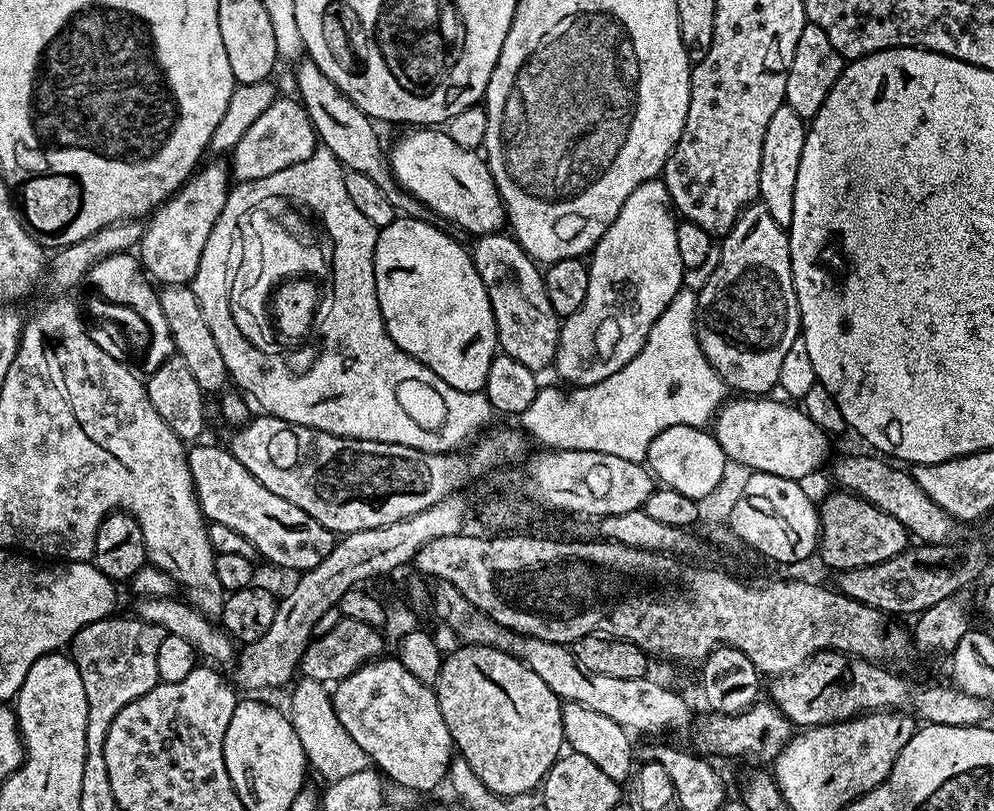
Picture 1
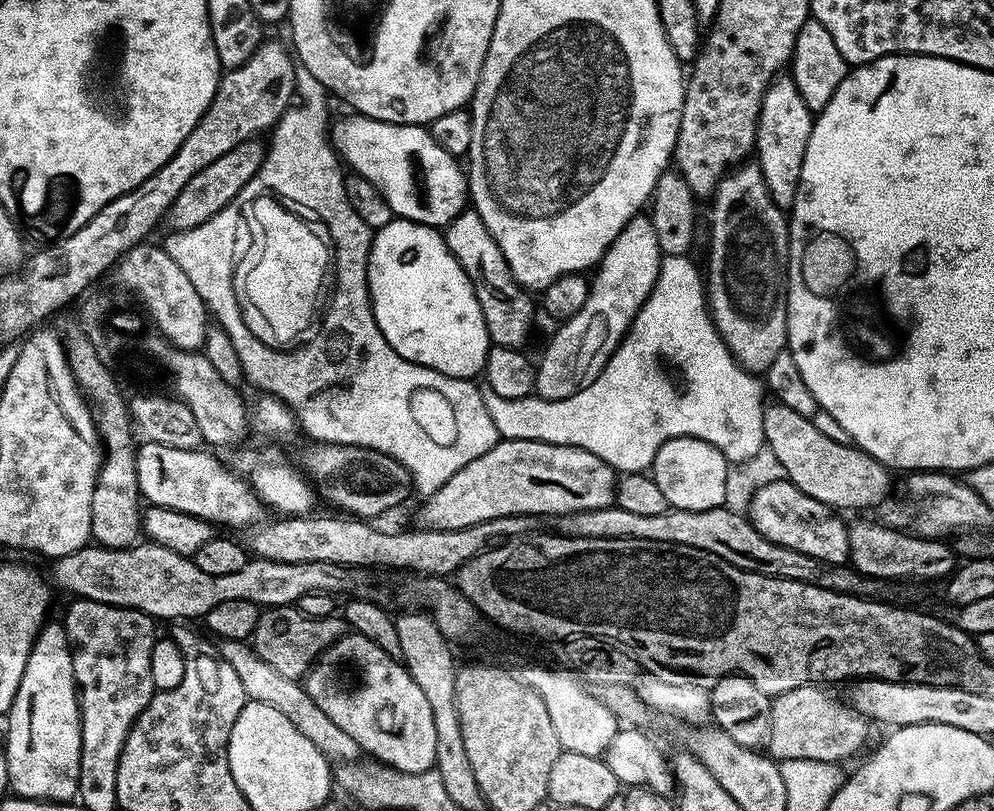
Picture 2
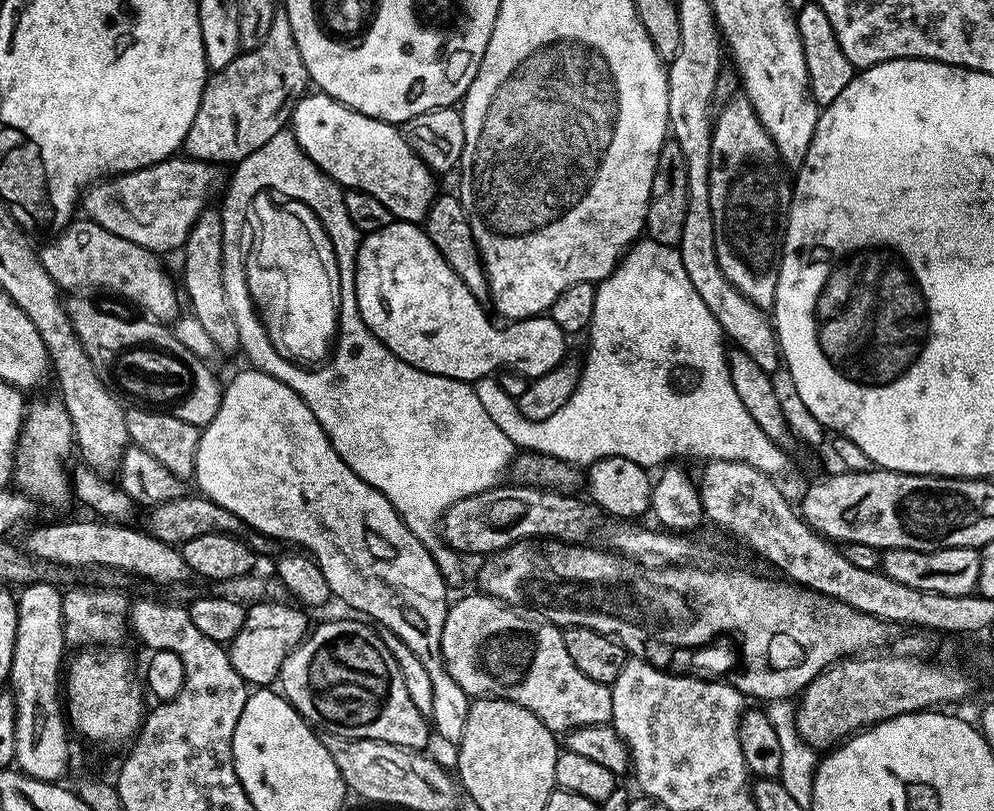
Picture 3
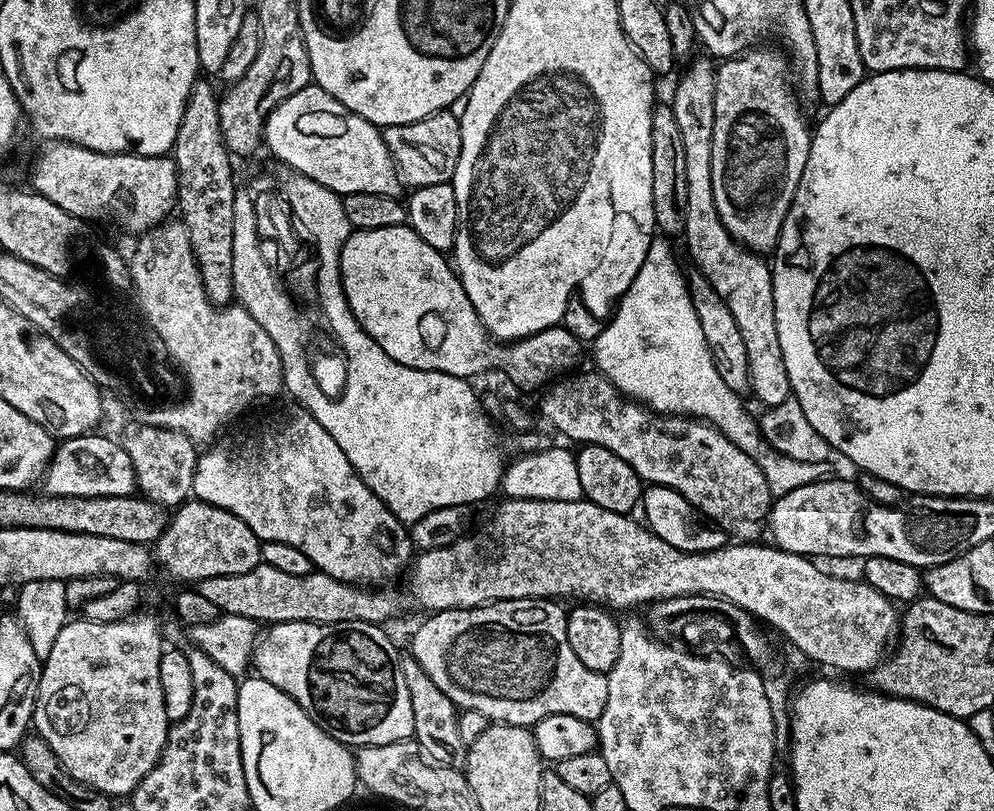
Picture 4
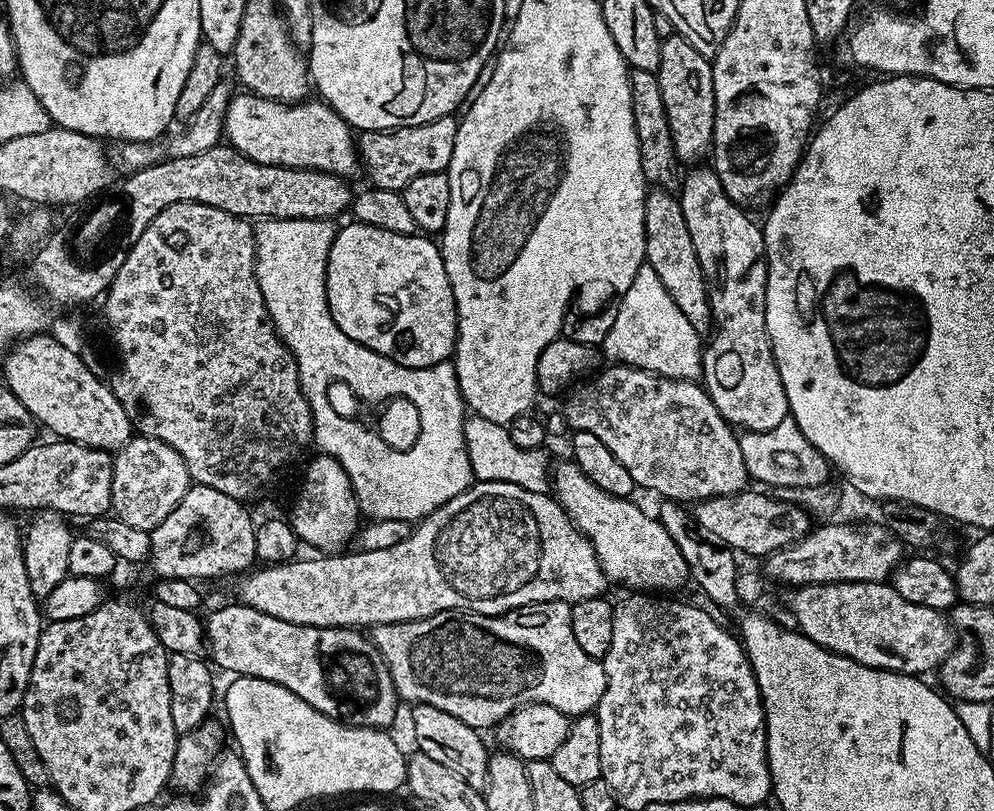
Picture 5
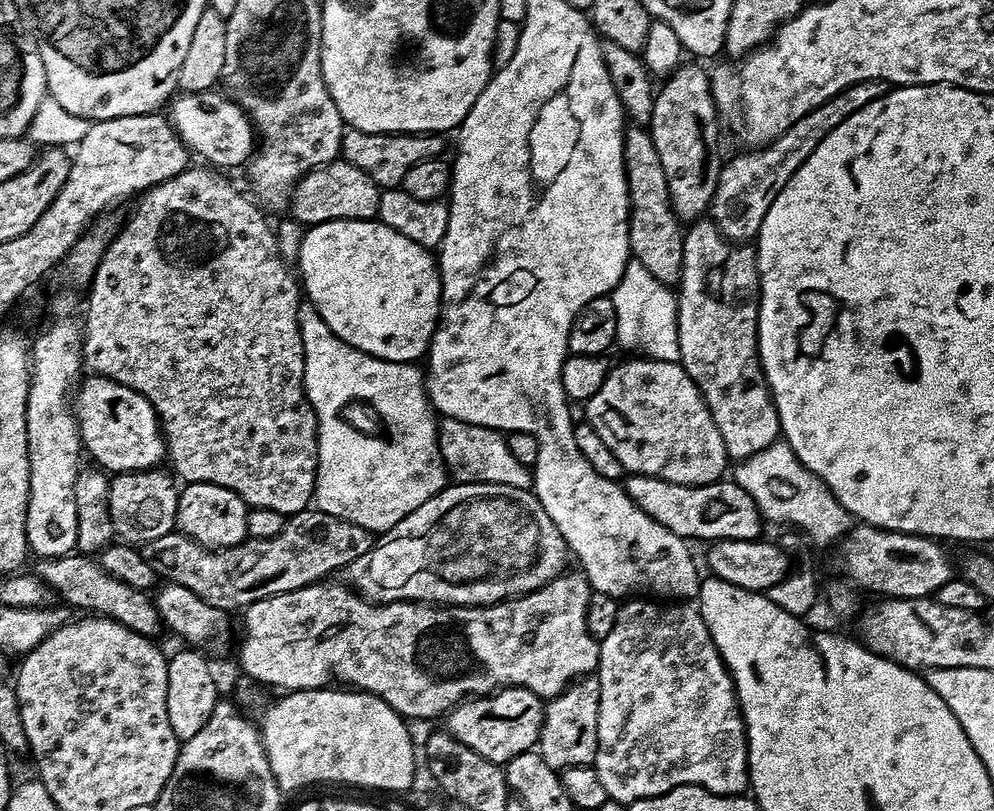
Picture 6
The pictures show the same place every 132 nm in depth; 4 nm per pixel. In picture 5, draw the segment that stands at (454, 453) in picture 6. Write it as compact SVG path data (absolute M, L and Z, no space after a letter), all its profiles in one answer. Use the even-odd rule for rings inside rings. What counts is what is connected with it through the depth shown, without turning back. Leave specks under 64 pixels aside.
M471 415L464 421L463 438L473 475L479 480L511 482L524 490L546 494L551 487L550 464L543 449L524 450L512 440L507 427L490 419Z

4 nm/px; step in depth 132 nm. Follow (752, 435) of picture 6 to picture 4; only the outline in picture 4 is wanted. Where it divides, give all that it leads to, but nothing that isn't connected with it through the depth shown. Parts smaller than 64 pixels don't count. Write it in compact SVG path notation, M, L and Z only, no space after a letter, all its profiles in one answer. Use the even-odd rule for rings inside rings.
M700 54L688 66L670 97L674 122L678 122L678 131L682 134L682 150L686 153L686 222L682 240L688 243L688 252L696 263L693 265L708 279L710 286L718 290L718 298L726 302L730 314L734 314L734 322L738 322L738 330L746 342L746 358L750 360L748 387L751 395L756 395L761 400L761 405L773 408L778 406L778 402L789 400L792 387L786 374L786 362L782 358L782 346L778 342L772 270L769 261L761 253L751 252L749 248L739 244L728 233L726 226L722 226L722 218L718 218L712 181L717 65L707 55Z

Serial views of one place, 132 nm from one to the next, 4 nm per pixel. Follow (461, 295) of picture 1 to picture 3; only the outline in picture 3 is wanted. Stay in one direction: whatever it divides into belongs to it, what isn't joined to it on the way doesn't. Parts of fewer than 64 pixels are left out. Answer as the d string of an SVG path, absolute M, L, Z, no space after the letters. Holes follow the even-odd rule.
M394 222L361 239L356 259L356 297L362 322L366 322L369 330L393 354L402 358L402 362L430 374L475 382L483 376L511 370L533 381L565 363L567 357L564 355L568 352L569 337L551 314L515 321L514 327L495 328L491 318L484 313L485 305L476 300L462 278L454 274L446 258L442 258L434 242L430 242L428 233L416 222Z

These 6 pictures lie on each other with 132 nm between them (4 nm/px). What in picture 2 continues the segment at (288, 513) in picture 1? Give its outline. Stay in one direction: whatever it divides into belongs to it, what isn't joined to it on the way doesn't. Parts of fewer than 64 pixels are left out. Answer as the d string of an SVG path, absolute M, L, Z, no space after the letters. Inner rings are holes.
M144 442L136 450L136 477L141 497L153 508L169 508L208 521L213 526L226 524L230 528L247 530L265 519L266 506L256 495L252 485L239 471L231 472L222 461L208 450L178 450L158 442Z

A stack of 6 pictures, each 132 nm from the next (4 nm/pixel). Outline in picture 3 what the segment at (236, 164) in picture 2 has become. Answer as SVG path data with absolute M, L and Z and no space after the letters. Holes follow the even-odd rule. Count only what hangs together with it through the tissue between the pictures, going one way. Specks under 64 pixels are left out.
M177 154L154 166L97 180L83 193L87 219L157 254L183 249L186 238L204 209L220 176L217 165Z

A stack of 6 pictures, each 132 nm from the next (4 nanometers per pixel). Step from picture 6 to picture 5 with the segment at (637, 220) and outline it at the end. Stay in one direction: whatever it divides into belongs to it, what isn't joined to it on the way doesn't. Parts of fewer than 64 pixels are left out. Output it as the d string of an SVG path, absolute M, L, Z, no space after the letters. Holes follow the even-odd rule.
M659 186L653 187L644 197L644 259L654 274L658 274L662 286L666 286L666 294L674 298L674 306L682 310L686 322L690 322L696 332L711 333L713 327L708 283L702 274L698 254L694 254L694 242L690 242L690 229L682 215L682 206L671 191Z

